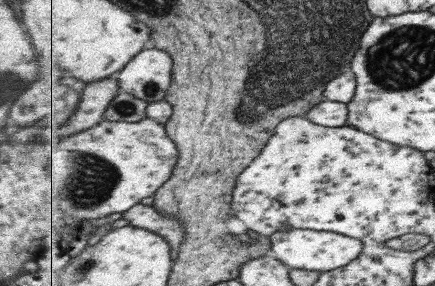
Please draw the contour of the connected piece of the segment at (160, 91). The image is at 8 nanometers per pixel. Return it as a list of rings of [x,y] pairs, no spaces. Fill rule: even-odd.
[[[149,45],[115,76],[121,89],[148,103],[166,99],[174,79],[172,55]]]

